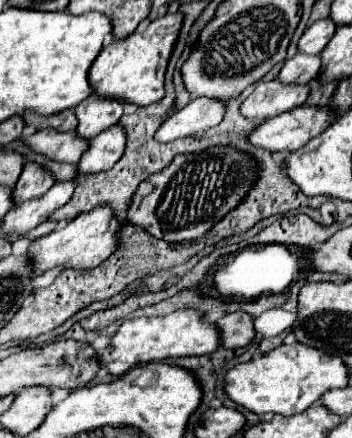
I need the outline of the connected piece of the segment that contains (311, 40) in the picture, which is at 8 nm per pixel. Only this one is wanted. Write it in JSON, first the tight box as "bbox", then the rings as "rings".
{"bbox":[298,19,336,55],"rings":[[[322,19],[322,21],[312,23],[298,41],[298,53],[318,55],[328,45],[334,31],[336,31],[336,25],[330,19]]]}

